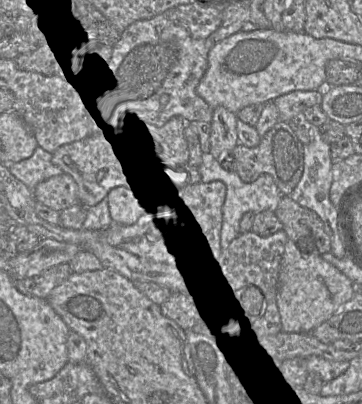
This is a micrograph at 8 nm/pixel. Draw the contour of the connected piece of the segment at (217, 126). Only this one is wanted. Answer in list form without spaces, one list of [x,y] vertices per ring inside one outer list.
[[[222,106],[213,109],[209,136],[209,152],[213,158],[218,160],[238,145],[237,120],[235,113]]]

